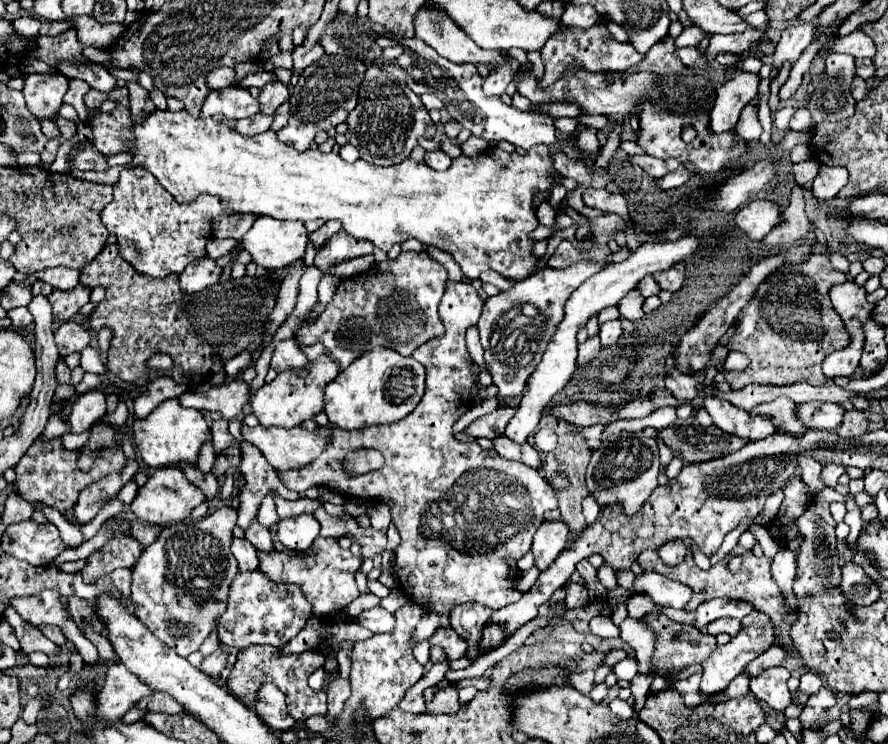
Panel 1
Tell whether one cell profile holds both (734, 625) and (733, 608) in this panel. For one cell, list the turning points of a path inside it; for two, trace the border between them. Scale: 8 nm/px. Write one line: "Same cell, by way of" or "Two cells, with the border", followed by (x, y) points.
Two cells, with the border (704, 630), (706, 629), (706, 626), (710, 624), (710, 622), (714, 622), (714, 620), (718, 620), (718, 618), (733, 618), (741, 620)

